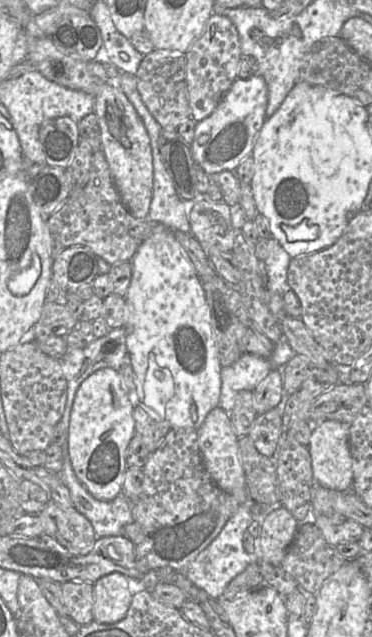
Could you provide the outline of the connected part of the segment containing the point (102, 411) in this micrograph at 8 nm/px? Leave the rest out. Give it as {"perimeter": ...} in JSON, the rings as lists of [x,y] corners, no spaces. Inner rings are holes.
{"perimeter":[[[111,368],[95,371],[76,391],[68,429],[70,461],[79,481],[98,500],[111,501],[122,493],[126,450],[135,434],[133,409],[119,372]]]}

